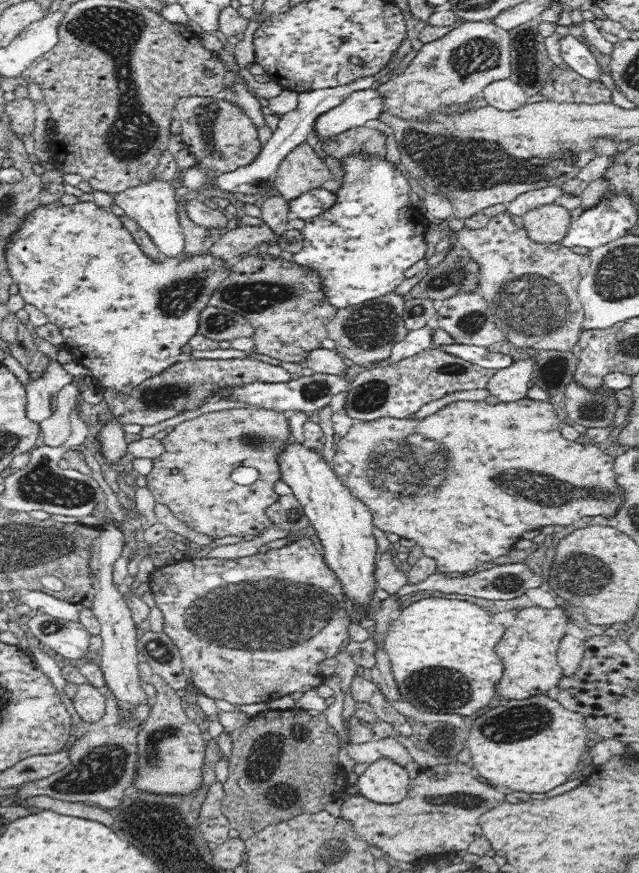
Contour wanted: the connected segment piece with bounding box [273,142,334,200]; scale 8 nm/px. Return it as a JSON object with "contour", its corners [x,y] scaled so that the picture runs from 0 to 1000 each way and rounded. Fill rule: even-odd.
{"contour":[[[476,163],[440,186],[430,202],[427,220],[448,229],[460,229],[482,219],[504,215],[510,206],[521,204],[507,184],[495,178],[482,163]]]}

